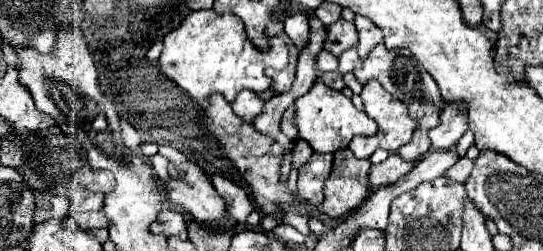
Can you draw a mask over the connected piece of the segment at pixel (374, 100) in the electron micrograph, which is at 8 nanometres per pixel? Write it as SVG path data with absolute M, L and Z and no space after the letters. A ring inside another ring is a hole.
M368 81L360 93L362 101L364 101L364 111L368 117L372 117L378 123L378 133L374 137L356 136L349 143L348 148L354 151L356 157L360 157L360 151L364 151L364 157L370 157L370 153L374 153L376 149L386 149L390 153L398 151L402 145L406 145L412 139L412 133L416 129L416 121L410 119L408 115L408 107L406 103L402 103L400 99L392 97L378 81ZM362 147L362 149L360 149ZM374 149L374 151L372 151Z

